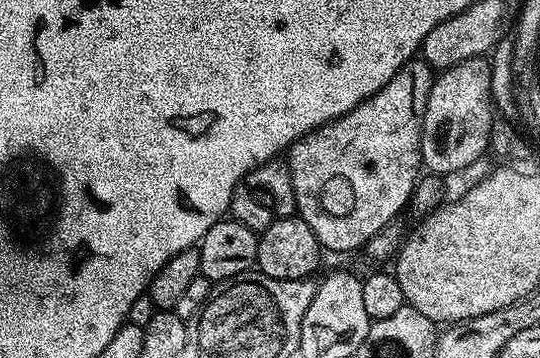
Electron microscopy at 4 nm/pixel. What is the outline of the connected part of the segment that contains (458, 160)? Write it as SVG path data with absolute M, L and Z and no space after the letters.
M487 58L467 59L439 72L432 80L422 121L420 162L433 175L450 177L485 157L489 150L492 101L492 64Z

